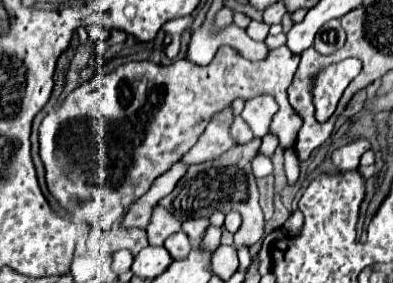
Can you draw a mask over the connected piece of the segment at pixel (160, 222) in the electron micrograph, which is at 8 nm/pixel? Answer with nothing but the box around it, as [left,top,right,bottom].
[146,204,180,246]

